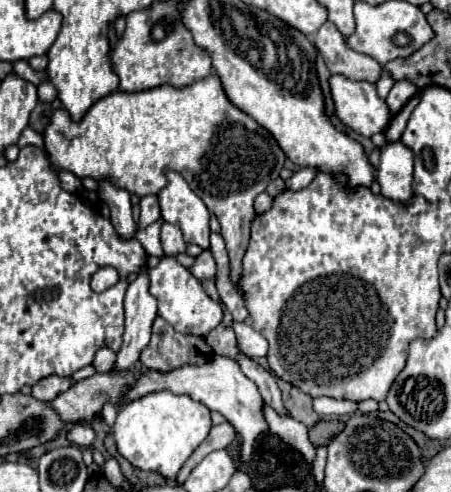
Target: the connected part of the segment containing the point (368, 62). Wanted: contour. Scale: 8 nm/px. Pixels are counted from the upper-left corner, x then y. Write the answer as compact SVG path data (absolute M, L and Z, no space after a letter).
M325 21L319 27L319 31L313 35L313 43L331 73L343 73L355 81L367 79L375 83L379 79L381 65L375 63L375 59L347 47L343 35L331 21Z

